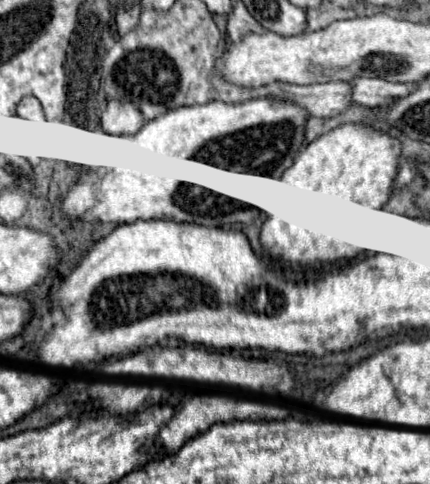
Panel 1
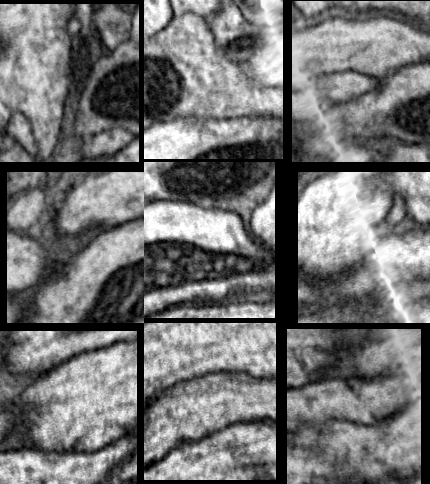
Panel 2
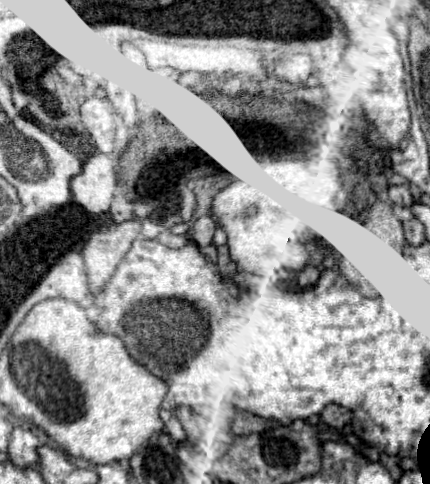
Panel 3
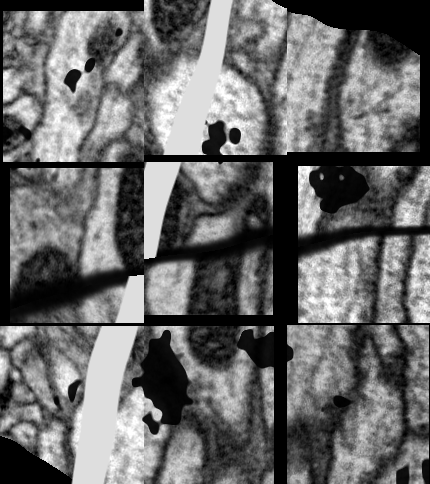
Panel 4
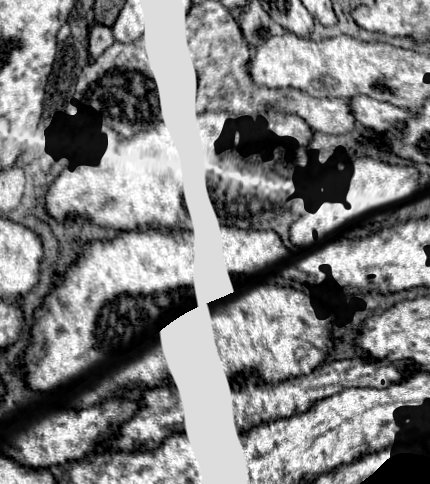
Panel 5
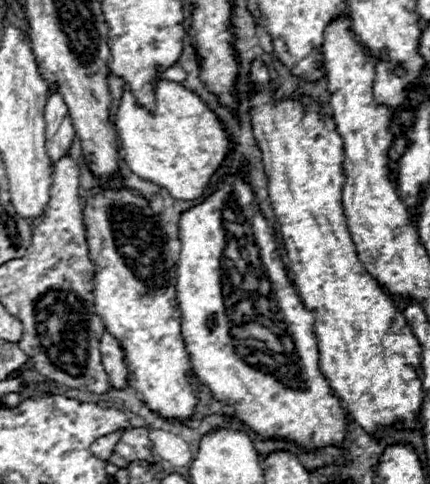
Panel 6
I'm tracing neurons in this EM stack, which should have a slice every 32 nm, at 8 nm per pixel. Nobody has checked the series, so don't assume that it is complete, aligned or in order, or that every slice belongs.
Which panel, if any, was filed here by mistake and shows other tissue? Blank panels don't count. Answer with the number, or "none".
3

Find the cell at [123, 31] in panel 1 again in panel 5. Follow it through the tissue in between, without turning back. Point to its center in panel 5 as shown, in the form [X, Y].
[101, 37]

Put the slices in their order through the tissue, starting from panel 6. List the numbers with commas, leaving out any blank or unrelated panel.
6, 2, 5, 4, 1

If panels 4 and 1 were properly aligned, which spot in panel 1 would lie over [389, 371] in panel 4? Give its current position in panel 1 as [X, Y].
[146, 447]

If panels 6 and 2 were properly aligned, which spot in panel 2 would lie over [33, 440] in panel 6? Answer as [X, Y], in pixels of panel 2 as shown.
[30, 46]

